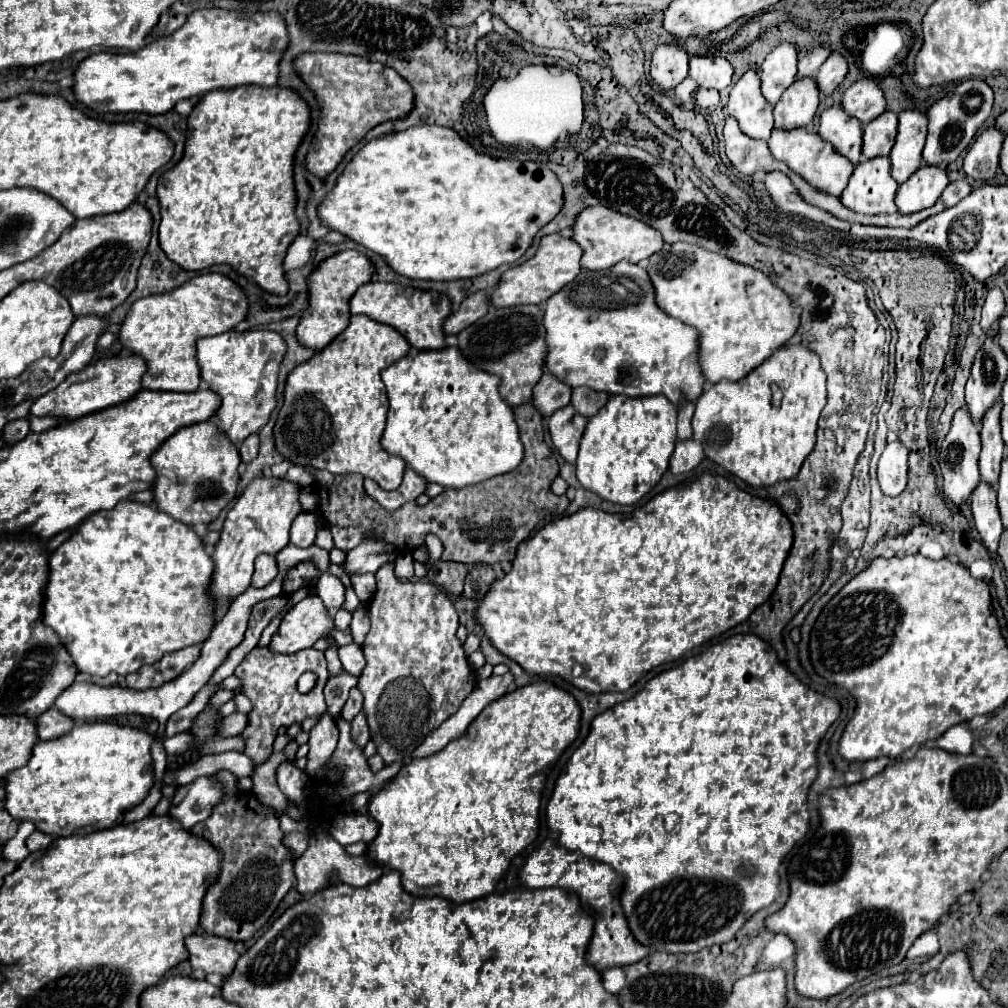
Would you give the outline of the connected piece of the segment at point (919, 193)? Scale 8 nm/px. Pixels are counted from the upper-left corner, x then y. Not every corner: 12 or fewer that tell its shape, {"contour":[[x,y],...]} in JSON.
{"contour":[[922,164],[896,194],[898,212],[934,206],[946,168]]}

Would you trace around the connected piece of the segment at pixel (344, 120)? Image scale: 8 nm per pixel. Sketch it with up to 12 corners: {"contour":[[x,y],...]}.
{"contour":[[300,54],[322,104],[308,172],[326,178],[370,128],[400,120],[414,92],[394,68]]}

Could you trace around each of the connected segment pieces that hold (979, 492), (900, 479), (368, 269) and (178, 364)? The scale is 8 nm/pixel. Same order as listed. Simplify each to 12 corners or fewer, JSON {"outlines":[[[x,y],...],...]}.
{"outlines":[[[978,482],[972,514],[984,546],[996,554],[1002,522],[996,488]],[[888,442],[878,462],[886,496],[908,484],[908,448]],[[344,250],[310,274],[300,344],[322,350],[350,322],[374,266]],[[220,272],[136,300],[118,342],[142,388],[194,392],[196,340],[232,330],[248,296]]]}

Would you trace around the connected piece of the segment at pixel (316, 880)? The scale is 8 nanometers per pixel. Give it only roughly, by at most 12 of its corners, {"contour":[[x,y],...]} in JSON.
{"contour":[[330,834],[310,840],[295,861],[294,888],[310,896],[332,870],[350,886],[384,874],[368,856],[350,856]]}

